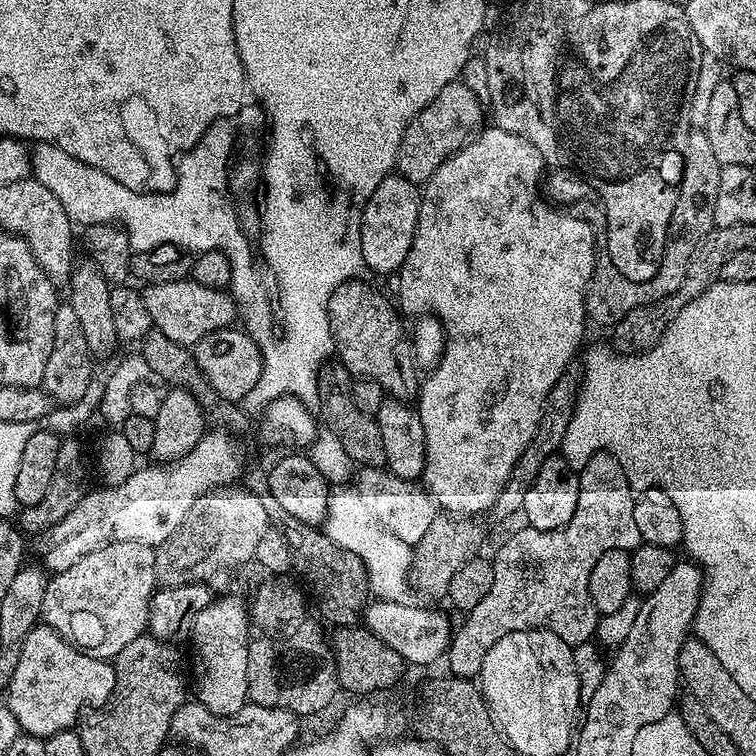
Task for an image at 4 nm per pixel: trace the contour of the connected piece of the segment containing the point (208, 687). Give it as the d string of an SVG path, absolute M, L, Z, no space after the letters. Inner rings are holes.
M236 596L225 600L213 599L192 619L190 641L196 647L196 661L192 664L192 676L196 679L195 699L210 714L229 716L238 714L249 703L247 686L247 652L250 643L248 636L250 612Z

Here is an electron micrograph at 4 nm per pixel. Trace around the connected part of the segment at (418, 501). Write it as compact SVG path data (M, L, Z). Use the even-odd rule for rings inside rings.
M361 467L355 473L354 487L358 498L362 498L362 506L366 506L377 524L381 524L386 531L394 534L394 538L409 546L415 546L419 542L422 534L426 534L430 522L434 522L438 515L436 501L417 481L403 480L384 468Z

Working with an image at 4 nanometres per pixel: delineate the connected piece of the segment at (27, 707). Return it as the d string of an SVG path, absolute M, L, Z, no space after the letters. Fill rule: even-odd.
M37 626L26 634L26 642L22 642L22 654L18 657L18 666L14 669L14 678L10 678L6 689L6 707L14 714L21 733L47 738L59 732L69 731L81 719L83 708L99 710L108 703L116 681L114 668L107 660L98 660L87 652L80 651L47 626Z

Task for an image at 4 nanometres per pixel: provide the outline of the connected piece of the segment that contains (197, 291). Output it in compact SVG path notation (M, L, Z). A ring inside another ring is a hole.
M197 280L158 282L143 289L146 310L150 313L152 327L171 341L185 346L194 346L206 334L214 330L231 328L238 320L238 305L225 289L202 286Z

